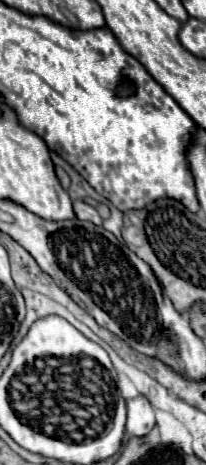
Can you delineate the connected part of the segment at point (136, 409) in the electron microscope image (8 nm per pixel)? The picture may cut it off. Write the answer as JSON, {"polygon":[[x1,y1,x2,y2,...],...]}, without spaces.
{"polygon":[[145,396,127,400,127,432,129,436,147,436,155,426,155,410]]}

